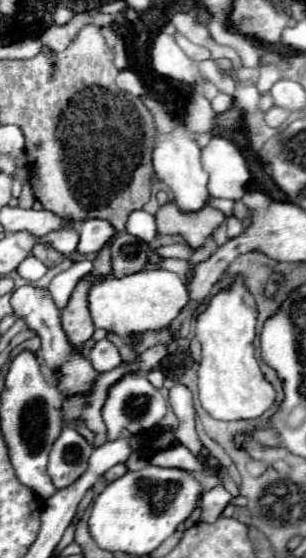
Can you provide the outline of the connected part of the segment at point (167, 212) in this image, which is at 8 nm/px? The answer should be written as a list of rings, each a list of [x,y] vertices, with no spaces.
[[[164,204],[156,214],[156,224],[160,234],[182,234],[192,250],[204,246],[208,238],[212,238],[214,230],[224,224],[226,216],[222,210],[208,206],[208,210],[200,210],[200,214],[180,214],[176,204]]]

